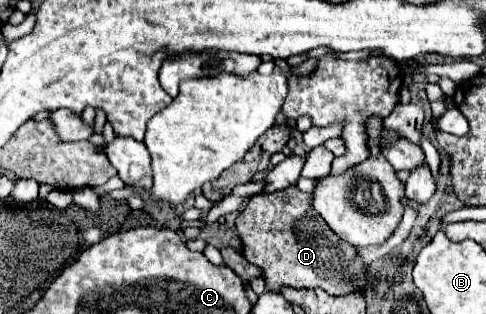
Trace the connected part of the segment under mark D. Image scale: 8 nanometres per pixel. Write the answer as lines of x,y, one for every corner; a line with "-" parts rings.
293,187
253,195
235,219
235,229
243,245
243,257
263,269
267,289
275,293
283,285
295,289
321,287
331,295
347,295
363,289
359,281
365,281
367,271
361,265
355,247
333,235
311,203
313,197
309,193

